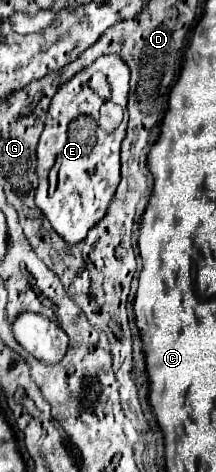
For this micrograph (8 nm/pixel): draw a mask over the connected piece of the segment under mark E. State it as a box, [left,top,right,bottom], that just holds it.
[35,56,129,246]

